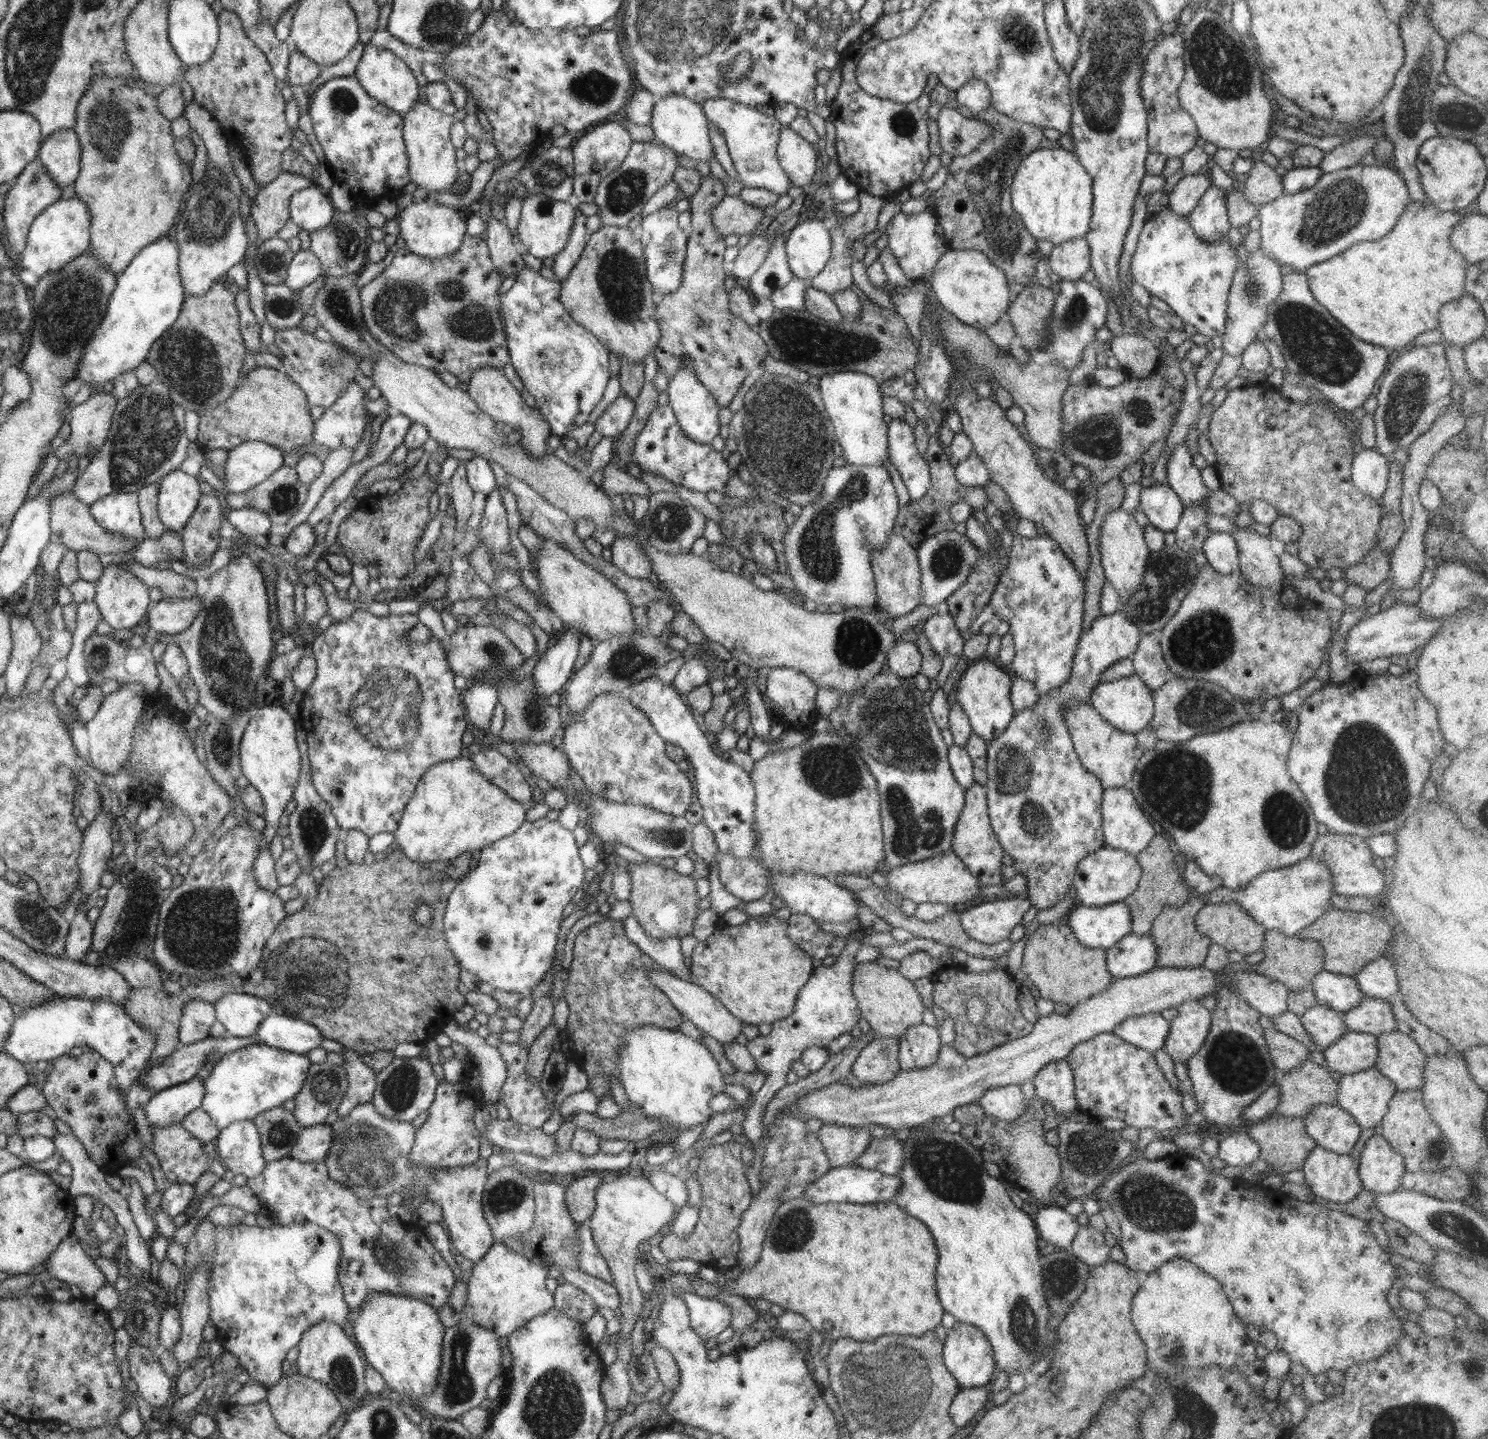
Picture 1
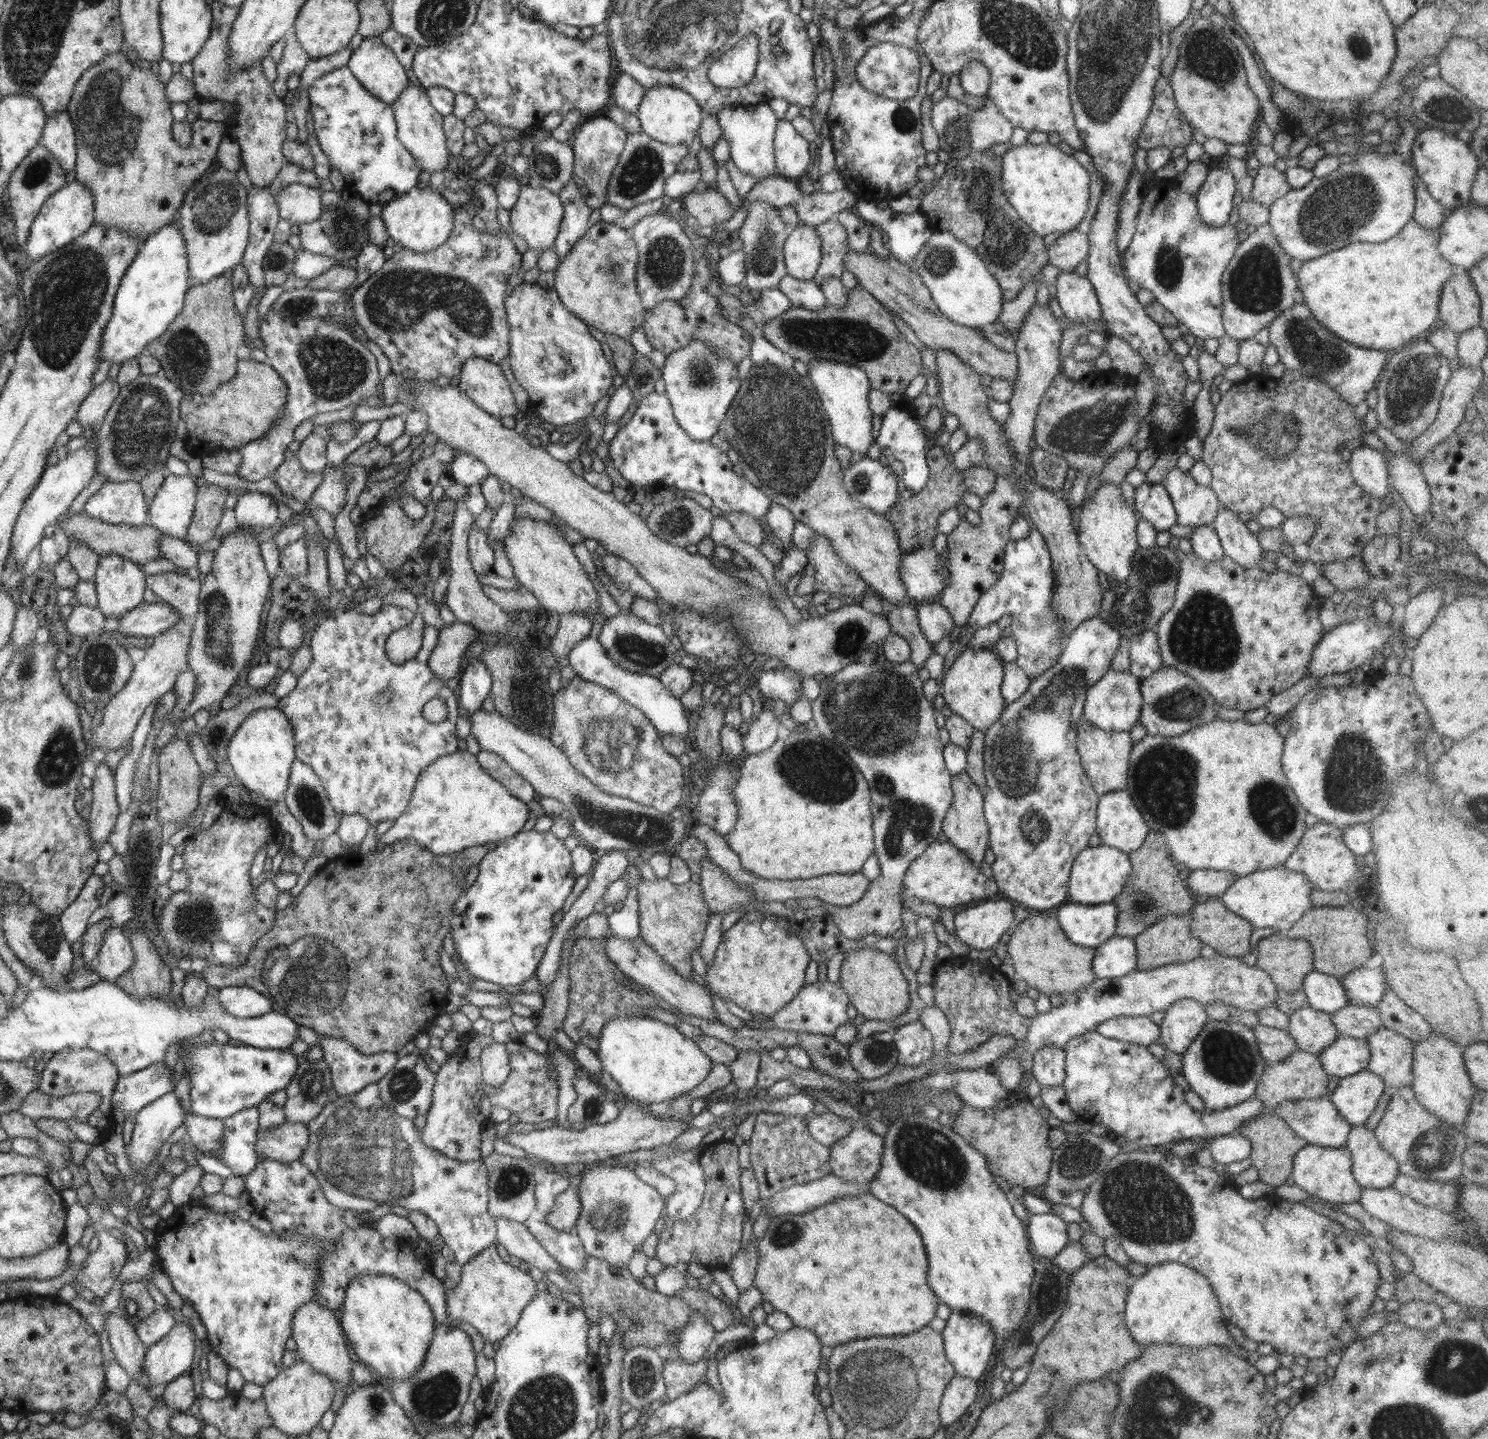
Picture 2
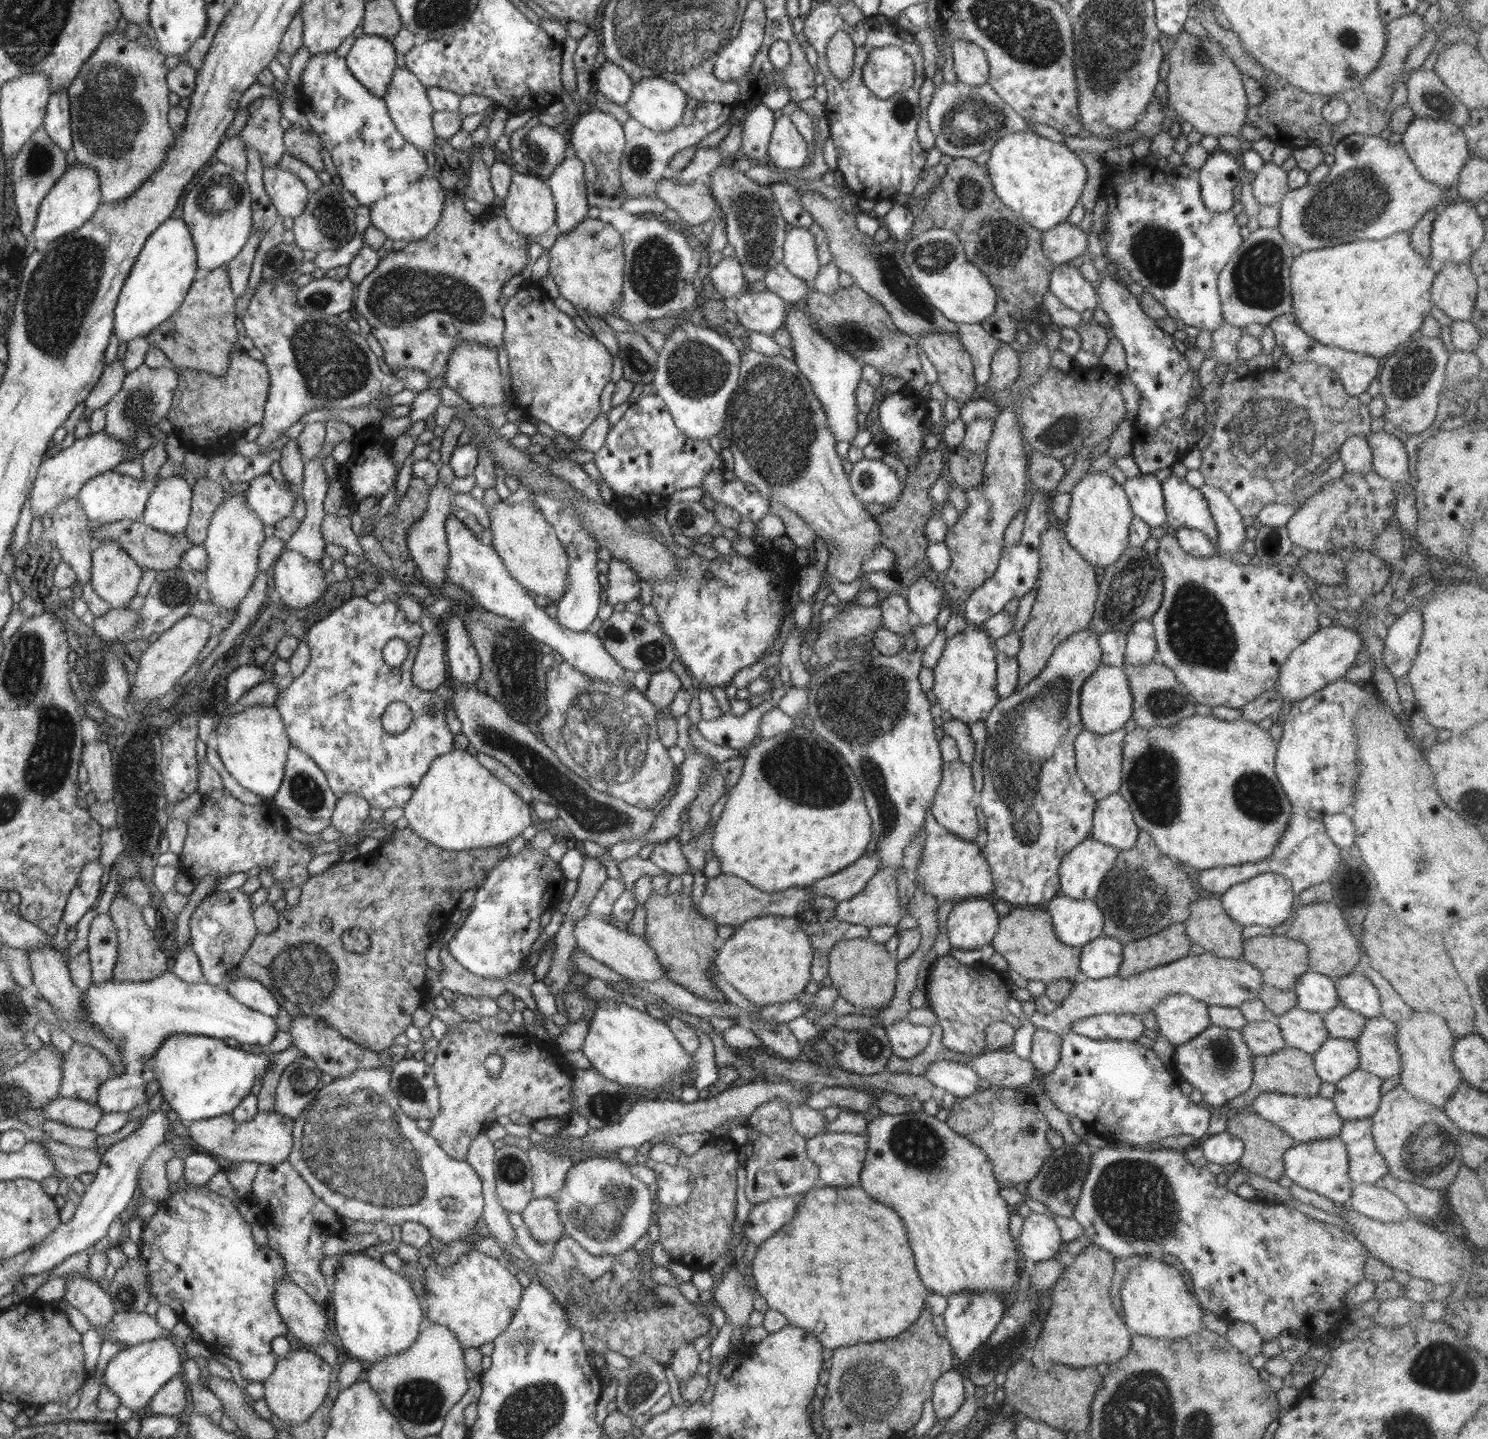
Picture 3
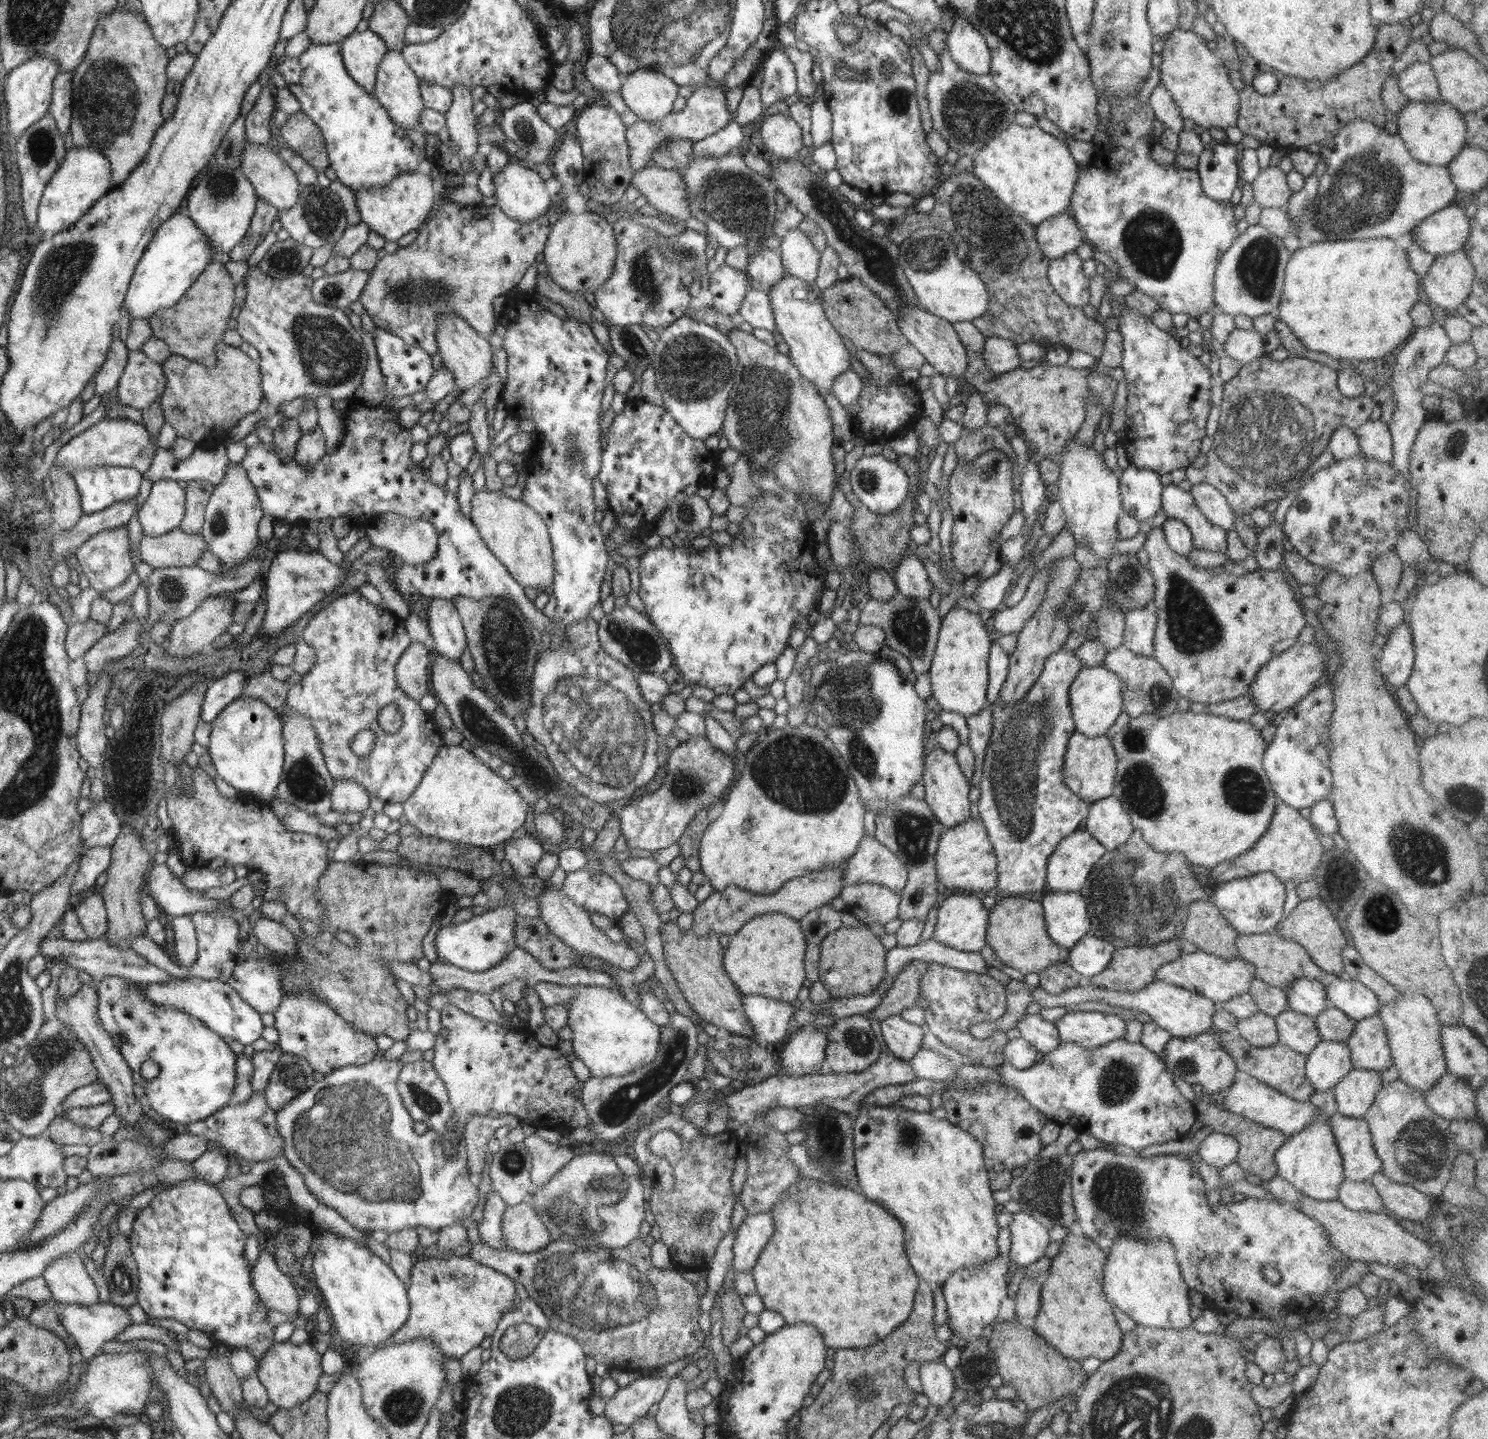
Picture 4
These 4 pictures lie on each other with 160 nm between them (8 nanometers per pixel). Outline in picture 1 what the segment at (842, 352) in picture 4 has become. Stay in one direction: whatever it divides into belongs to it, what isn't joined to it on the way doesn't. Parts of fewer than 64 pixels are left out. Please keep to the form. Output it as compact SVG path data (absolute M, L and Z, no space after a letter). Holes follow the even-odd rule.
M839 372L820 377L819 389L828 417L830 418L837 441L844 451L843 457L853 465L872 465L884 467L888 454L888 424L884 422L886 415L882 408L883 392L875 378L861 372Z

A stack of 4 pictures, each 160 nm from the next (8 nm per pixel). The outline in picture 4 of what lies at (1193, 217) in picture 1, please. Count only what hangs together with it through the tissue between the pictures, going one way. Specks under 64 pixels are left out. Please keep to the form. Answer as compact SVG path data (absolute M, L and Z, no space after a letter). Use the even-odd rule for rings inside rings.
M1210 142L1199 154L1197 171L1206 196L1230 202L1238 186L1236 147L1228 142Z

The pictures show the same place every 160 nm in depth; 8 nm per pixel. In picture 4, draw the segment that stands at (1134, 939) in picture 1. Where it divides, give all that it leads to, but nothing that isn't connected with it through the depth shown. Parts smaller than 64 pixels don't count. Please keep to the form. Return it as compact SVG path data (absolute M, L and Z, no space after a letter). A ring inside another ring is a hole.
M1086 934L1069 949L1067 962L1083 977L1095 977L1108 966L1115 950L1113 944Z

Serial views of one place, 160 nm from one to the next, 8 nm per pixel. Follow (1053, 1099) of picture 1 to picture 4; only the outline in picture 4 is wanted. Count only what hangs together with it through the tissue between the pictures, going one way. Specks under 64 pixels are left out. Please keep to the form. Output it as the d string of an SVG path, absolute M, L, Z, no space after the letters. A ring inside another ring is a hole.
M1026 1013L1018 1020L1016 1028L1020 1037L1034 1049L1048 1054L1060 1046L1060 1034L1054 1023L1048 1022L1039 1014Z

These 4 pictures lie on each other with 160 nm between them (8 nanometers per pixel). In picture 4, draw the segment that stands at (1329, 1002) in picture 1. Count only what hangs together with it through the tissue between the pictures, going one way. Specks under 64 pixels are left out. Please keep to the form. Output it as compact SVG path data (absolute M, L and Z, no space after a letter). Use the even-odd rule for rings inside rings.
M1298 978L1287 991L1289 1009L1315 1017L1330 1006L1325 986L1316 979Z

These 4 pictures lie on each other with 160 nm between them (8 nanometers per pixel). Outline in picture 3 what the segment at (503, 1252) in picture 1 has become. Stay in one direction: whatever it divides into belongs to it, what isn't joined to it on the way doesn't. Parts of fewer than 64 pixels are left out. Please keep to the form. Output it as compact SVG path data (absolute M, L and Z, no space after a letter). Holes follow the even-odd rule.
M471 1250L450 1268L435 1265L425 1269L424 1300L428 1301L427 1324L450 1329L464 1350L492 1342L510 1326L524 1289L517 1276L510 1274L508 1266L500 1260Z

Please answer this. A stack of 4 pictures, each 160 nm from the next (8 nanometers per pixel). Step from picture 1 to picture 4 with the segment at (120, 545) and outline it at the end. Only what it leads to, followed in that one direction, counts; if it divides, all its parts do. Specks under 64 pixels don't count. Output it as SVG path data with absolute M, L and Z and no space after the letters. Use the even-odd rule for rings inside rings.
M180 528L158 536L144 534L138 544L142 561L153 569L195 566L206 549L201 533L188 534Z

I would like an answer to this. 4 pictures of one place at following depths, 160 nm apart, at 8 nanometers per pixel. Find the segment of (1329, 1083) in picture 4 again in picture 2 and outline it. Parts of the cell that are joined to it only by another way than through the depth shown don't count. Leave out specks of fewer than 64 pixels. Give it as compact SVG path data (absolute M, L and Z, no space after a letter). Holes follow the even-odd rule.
M1340 1036L1318 1055L1326 1074L1344 1078L1368 1066L1370 1051L1365 1039Z

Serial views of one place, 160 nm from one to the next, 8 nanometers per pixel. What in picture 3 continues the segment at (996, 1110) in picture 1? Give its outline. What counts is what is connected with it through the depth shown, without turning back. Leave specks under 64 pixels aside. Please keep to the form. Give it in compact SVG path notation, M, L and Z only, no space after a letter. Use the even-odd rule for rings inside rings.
M940 1059L933 1062L923 1075L955 1097L966 1098L980 1091L978 1084L981 1076L958 1061Z

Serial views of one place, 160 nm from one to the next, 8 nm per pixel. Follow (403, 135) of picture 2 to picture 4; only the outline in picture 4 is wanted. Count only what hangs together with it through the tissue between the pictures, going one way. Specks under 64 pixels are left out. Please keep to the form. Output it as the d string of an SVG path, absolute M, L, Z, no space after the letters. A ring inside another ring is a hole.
M389 50L380 61L376 71L376 88L372 93L378 99L378 102L386 109L390 118L404 130L406 128L419 130L420 124L418 117L425 107L421 94L420 82L415 72L408 66L402 53Z

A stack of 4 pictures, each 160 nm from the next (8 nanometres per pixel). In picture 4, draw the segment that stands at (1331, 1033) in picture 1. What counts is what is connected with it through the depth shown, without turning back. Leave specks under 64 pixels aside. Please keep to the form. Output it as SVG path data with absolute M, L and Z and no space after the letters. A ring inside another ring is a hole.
M1286 1009L1276 1018L1279 1045L1286 1046L1300 1054L1311 1054L1322 1040L1314 1017Z

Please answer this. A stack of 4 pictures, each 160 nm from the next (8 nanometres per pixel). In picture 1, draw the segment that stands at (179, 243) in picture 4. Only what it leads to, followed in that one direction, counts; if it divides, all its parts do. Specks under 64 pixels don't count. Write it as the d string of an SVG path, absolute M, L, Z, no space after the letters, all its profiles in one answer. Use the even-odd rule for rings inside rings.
M172 235L144 246L116 278L104 321L84 347L73 380L80 380L83 384L90 382L94 392L99 392L108 380L135 371L146 361L154 342L180 317L185 295L179 275L178 245Z

